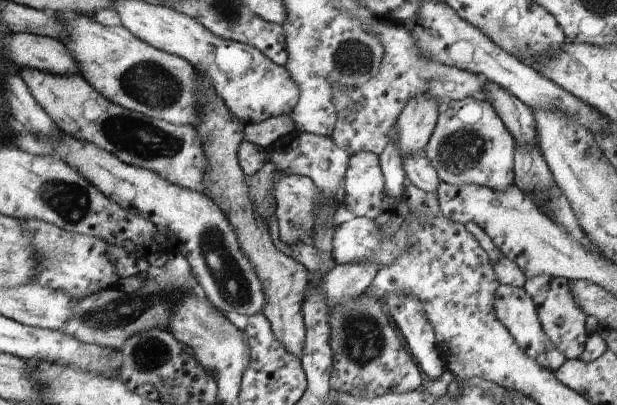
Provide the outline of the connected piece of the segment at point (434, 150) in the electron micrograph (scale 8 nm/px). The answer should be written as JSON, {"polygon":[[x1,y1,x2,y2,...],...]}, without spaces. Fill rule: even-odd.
{"polygon":[[464,98,458,102,450,102,441,111,431,141,427,143,427,147,423,151,426,154,424,158,428,158,430,166,438,172,439,181,452,184,452,186,468,186,470,184,486,186,496,192,504,192,508,186,515,184,514,148,515,142,494,108,483,99]]}

